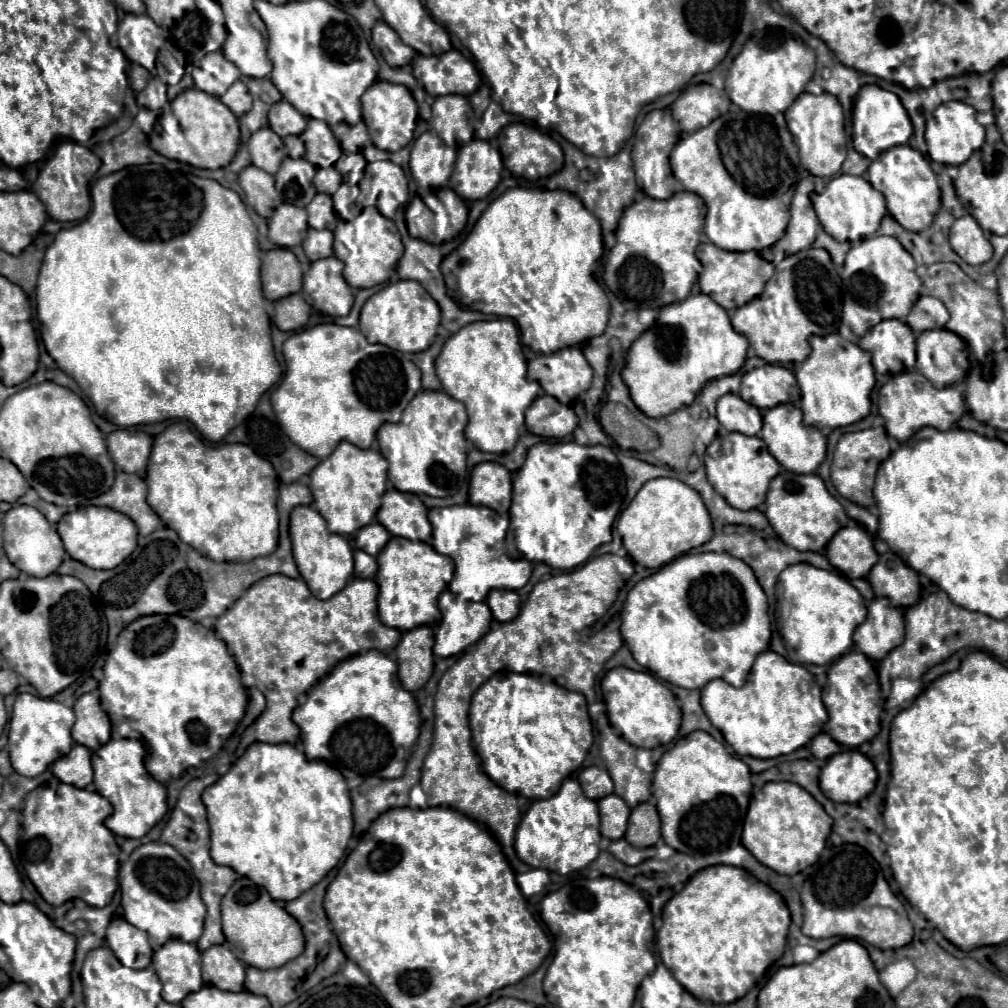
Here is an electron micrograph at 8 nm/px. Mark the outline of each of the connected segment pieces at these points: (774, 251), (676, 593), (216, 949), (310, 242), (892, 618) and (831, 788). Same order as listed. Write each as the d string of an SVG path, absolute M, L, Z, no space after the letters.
M810 177L802 179L796 187L792 205L790 205L790 225L786 229L786 235L774 245L761 251L761 255L767 261L778 264L788 255L798 253L802 249L808 249L818 231L818 217L814 213L810 193L814 191L814 183Z
M688 553L634 585L622 609L620 631L634 659L674 687L700 689L712 679L724 679L740 687L756 655L766 651L770 643L768 601L744 561L728 553Z
M214 945L202 953L202 979L224 991L244 989L244 965L226 945Z
M308 229L308 235L302 241L302 249L310 261L318 261L318 259L334 255L332 241L334 241L334 235L330 229L320 229L320 231Z
M874 599L868 605L868 617L856 627L854 643L872 661L882 661L896 645L904 641L904 613L888 603Z
M856 749L832 755L820 773L820 789L836 803L858 803L872 793L878 771L872 761Z

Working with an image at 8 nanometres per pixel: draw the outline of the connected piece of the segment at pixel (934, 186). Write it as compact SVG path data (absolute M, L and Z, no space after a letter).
M898 145L896 149L884 151L876 161L868 167L870 185L886 197L888 213L908 231L924 231L932 225L934 215L940 209L940 187L936 181L936 173L932 171L928 159L912 149L910 145Z

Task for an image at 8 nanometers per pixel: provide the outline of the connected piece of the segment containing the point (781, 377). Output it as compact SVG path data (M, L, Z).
M764 365L742 377L740 397L758 409L770 409L780 403L800 401L800 389L790 369L782 365Z

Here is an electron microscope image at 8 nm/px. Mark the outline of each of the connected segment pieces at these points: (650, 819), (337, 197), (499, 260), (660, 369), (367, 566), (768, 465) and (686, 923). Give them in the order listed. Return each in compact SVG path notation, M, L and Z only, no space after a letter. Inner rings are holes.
M640 803L632 809L624 837L634 847L652 847L660 839L660 817L652 803Z
M342 183L340 189L332 195L334 209L344 221L352 221L360 214L359 209L352 209L355 201L360 194L358 185L350 186L348 183Z
M516 187L486 207L466 241L442 261L440 269L448 295L460 305L490 315L512 317L522 331L522 343L536 353L548 355L604 333L610 305L594 277L602 253L600 223L578 197L568 191Z
M704 293L690 295L684 301L662 307L654 327L650 327L640 339L634 341L628 353L626 367L622 371L622 379L628 385L638 409L642 409L648 417L662 417L684 405L690 405L708 381L740 371L746 361L746 351L748 339L732 329L728 313Z
M364 551L354 553L354 575L360 579L372 579L376 575L376 557L368 557Z
M742 433L718 435L704 455L706 473L712 487L736 509L760 509L768 491L768 483L778 475L780 465L768 453L768 447L760 437L748 437Z
M714 865L714 867L706 867L706 869L698 871L698 873L684 885L684 889L666 903L666 907L664 907L664 911L662 911L662 921L664 921L664 923L662 923L662 927L660 927L658 935L656 935L662 963L672 971L672 975L676 977L676 981L680 981L680 985L682 985L688 993L692 993L696 999L708 1001L708 1003L726 1005L726 1003L732 1003L732 1001L744 997L744 995L754 987L754 983L764 975L764 971L766 971L774 961L778 961L778 959L782 957L784 947L786 947L788 927L790 927L790 913L788 913L788 907L786 907L784 899L782 899L774 889L770 889L768 885L760 883L758 879L754 879L748 871L744 871L744 869L740 869L740 867L730 867L730 865Z

